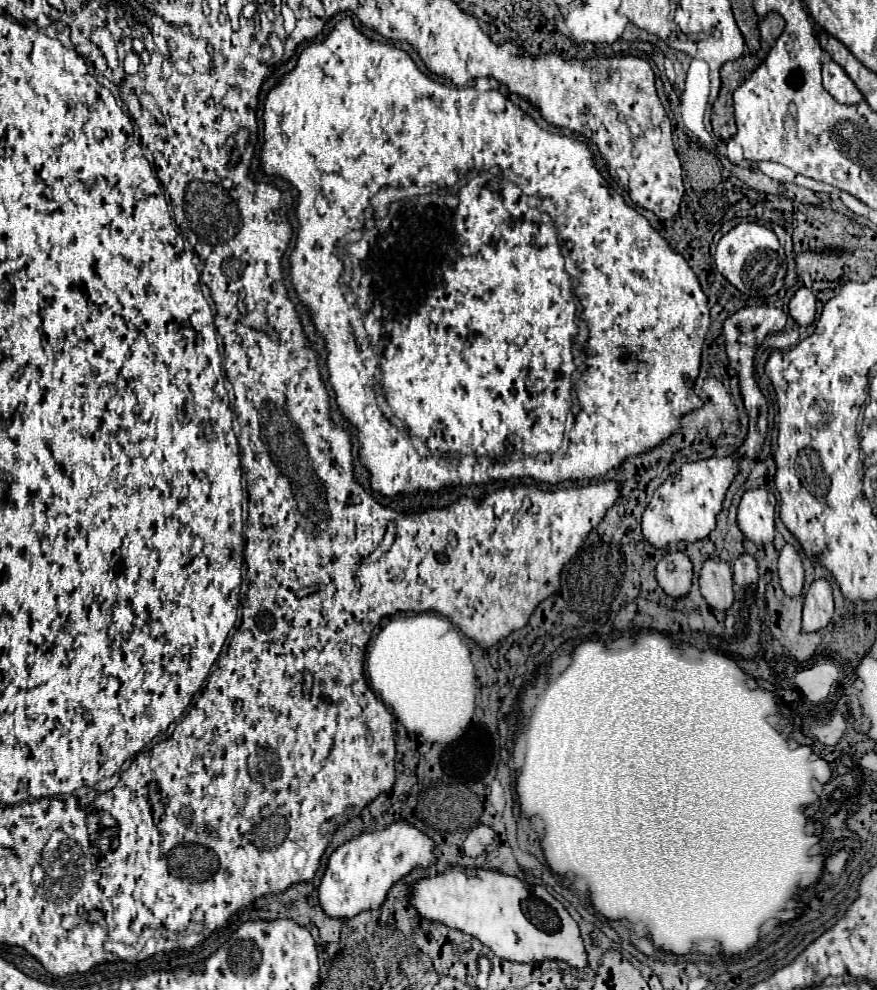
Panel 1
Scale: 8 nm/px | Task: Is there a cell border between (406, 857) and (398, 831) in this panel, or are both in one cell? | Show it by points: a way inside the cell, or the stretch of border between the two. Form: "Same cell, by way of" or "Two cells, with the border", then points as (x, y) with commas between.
Same cell, by way of (407, 856)

